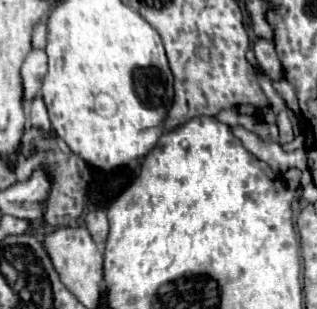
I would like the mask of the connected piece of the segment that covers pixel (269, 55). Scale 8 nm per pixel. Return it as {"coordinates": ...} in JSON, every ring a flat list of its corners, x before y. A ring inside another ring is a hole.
{"coordinates":[[258,40,254,46,254,54,258,60,258,66,272,78,272,80,282,80,282,64,276,56,274,44,268,40]]}

